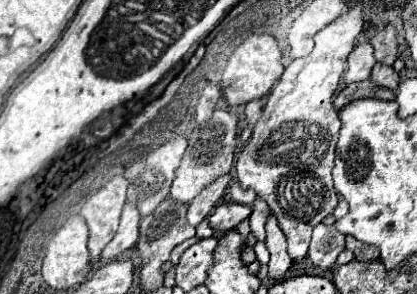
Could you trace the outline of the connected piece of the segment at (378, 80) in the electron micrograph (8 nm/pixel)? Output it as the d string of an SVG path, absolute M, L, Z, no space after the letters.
M375 64L373 72L371 72L371 80L379 86L385 86L389 90L395 90L399 86L399 74L393 70L393 66L383 66L383 64Z

